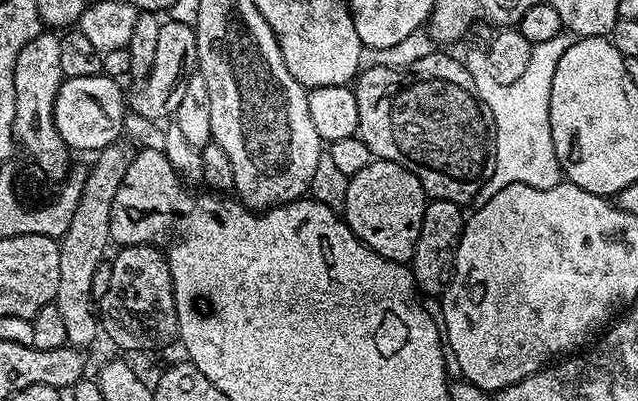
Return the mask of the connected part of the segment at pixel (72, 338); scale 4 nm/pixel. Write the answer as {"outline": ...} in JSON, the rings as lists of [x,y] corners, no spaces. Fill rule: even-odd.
{"outline":[[[109,207],[103,208],[102,213],[80,211],[72,215],[72,223],[68,223],[68,231],[60,239],[60,287],[54,301],[64,319],[67,342],[74,347],[87,347],[93,343],[94,336],[100,333],[99,318],[92,315],[96,309],[96,298],[92,295],[92,275],[96,275],[96,267],[103,264],[105,257],[102,256],[106,248],[112,245],[111,223],[112,211]]]}

